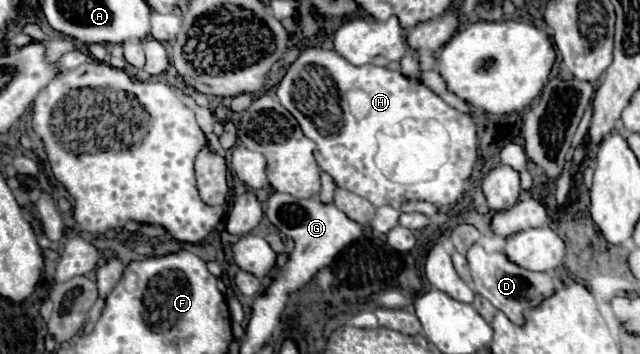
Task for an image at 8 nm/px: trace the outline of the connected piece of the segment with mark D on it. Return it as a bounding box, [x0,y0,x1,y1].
[467,243,555,325]

